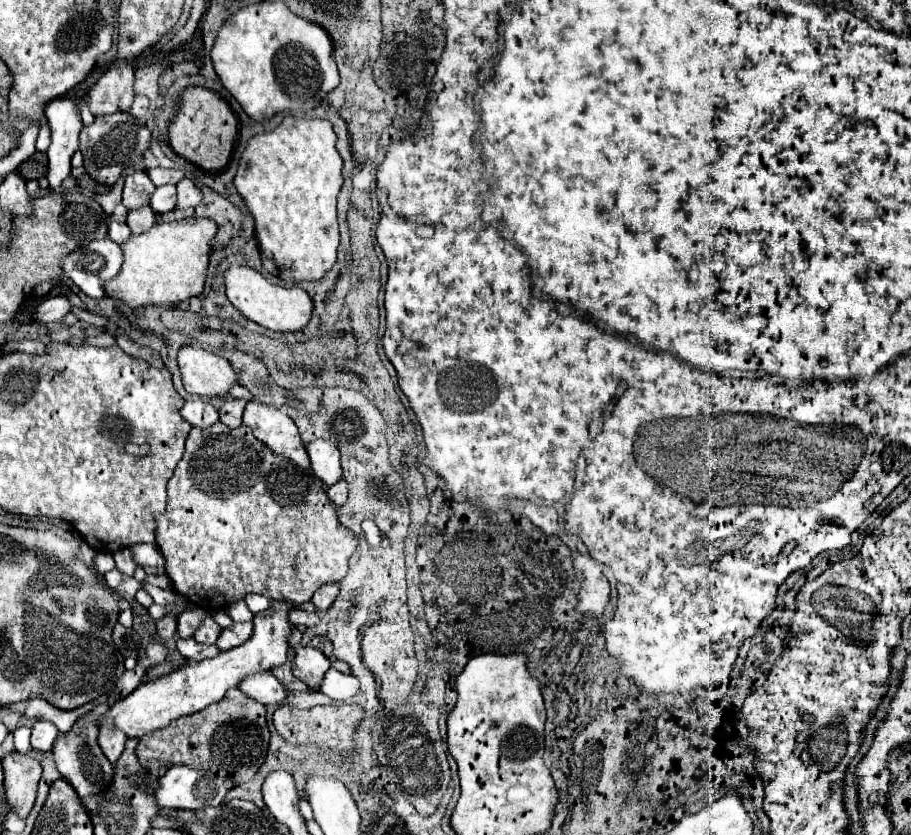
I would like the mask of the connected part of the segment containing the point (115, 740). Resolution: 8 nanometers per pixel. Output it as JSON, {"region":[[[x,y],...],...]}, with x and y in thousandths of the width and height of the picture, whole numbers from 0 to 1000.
{"region":[[[112,869],[112,872],[110,872],[108,889],[110,889],[110,896],[112,896],[112,901],[116,903],[116,908],[125,915],[125,913],[132,908],[134,898],[136,898],[138,879],[132,877],[132,874],[123,874],[123,872]]]}

